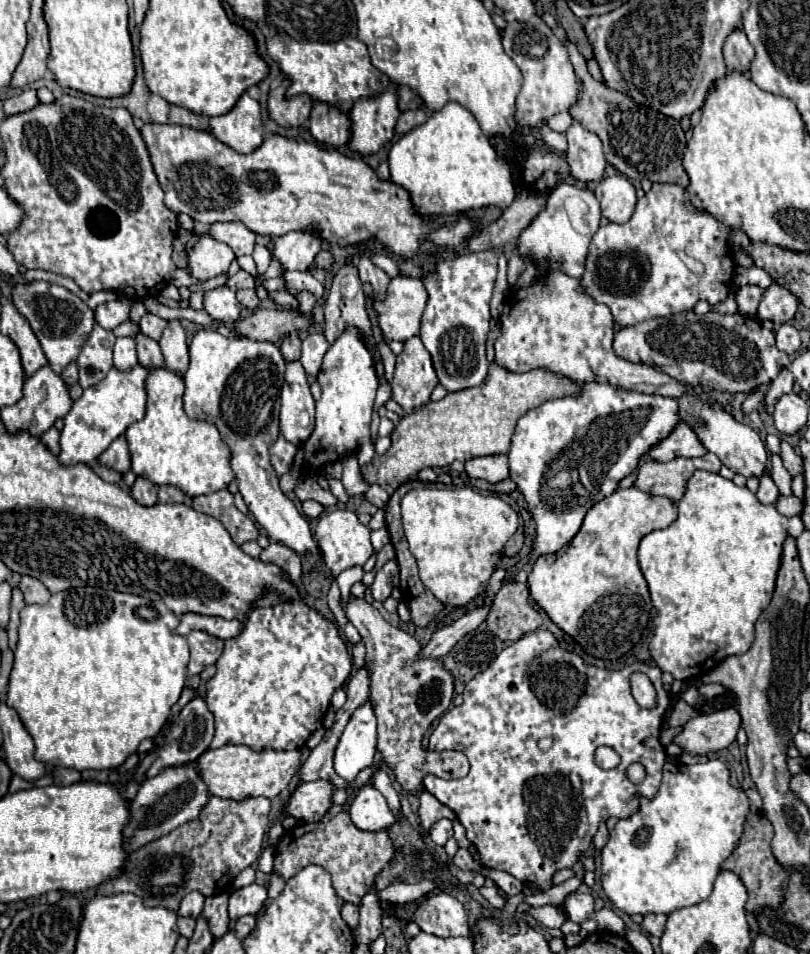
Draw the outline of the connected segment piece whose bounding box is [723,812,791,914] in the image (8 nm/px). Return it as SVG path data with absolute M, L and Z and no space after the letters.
M749 812L743 824L743 836L737 844L737 850L723 862L723 870L735 872L743 880L749 892L747 910L751 914L759 914L763 908L777 908L779 904L783 904L783 888L787 886L785 880L791 876L791 868L785 868L783 864L779 864L777 858L773 856L771 838L773 838L771 822L763 814Z

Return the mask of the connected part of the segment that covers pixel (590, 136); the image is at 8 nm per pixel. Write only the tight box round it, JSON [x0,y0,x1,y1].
[567,120,607,184]

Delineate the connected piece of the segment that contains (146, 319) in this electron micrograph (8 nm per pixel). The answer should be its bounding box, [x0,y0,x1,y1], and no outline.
[139,312,167,340]

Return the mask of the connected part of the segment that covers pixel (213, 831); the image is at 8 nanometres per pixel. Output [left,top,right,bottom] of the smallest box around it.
[97,796,271,912]

